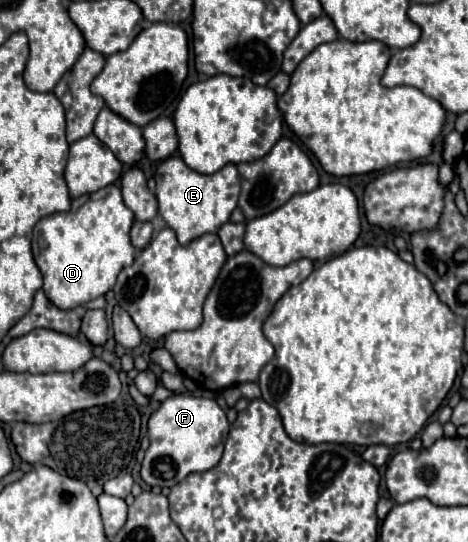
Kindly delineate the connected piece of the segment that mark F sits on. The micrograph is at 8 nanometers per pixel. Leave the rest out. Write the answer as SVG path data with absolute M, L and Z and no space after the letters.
M172 395L158 411L152 413L148 421L150 447L144 455L140 475L148 485L174 487L186 475L212 469L224 451L230 425L226 413L214 399L194 397L194 395Z

